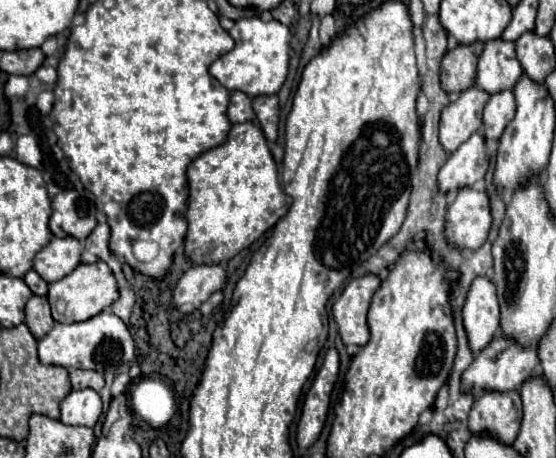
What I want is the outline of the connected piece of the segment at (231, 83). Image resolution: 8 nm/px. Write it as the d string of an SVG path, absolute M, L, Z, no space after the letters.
M257 16L241 18L235 22L235 26L229 30L231 38L235 40L235 48L223 56L219 56L209 72L213 78L217 78L227 90L241 90L249 94L249 98L261 96L261 94L277 94L287 78L289 68L289 42L291 32L285 24L277 20L263 22Z

